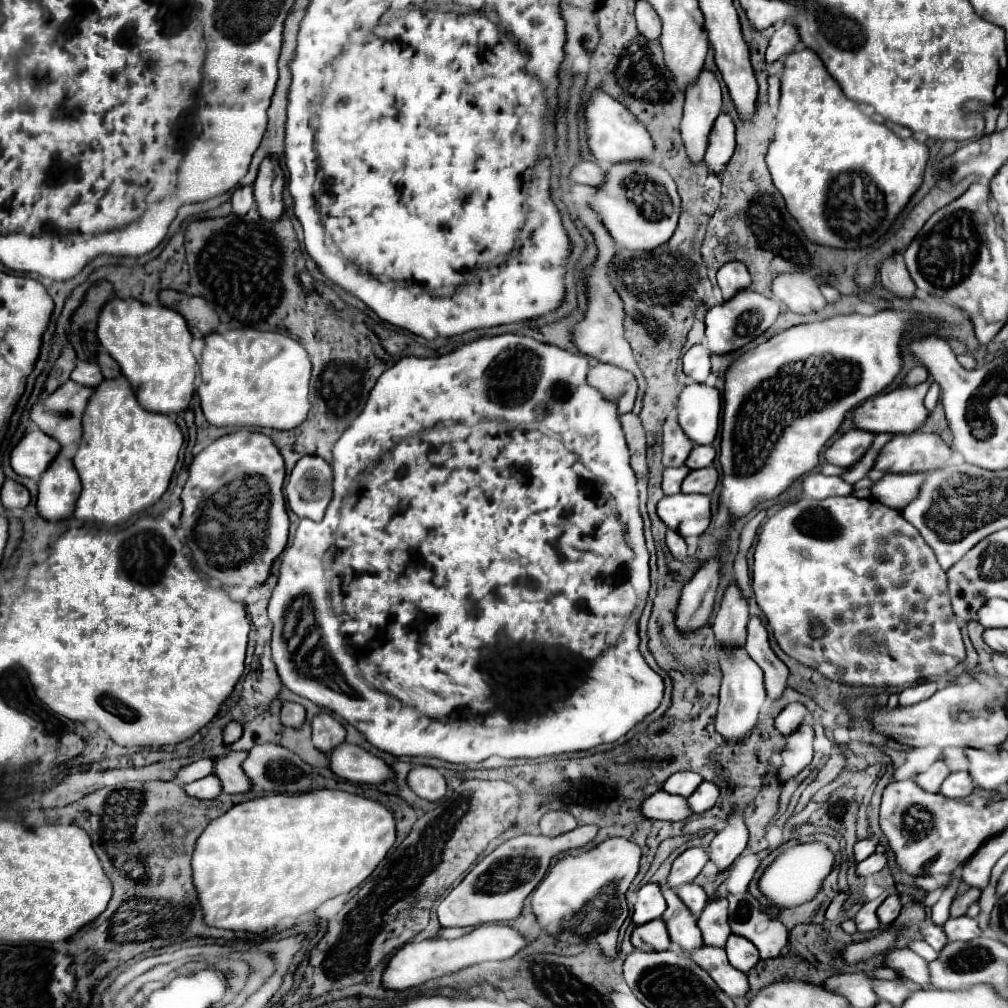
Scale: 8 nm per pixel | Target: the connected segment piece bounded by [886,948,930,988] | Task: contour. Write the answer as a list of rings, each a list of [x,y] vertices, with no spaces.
[[[910,948],[896,950],[888,956],[886,966],[896,968],[902,978],[910,978],[918,982],[922,988],[930,988],[930,968],[924,958],[914,954]]]

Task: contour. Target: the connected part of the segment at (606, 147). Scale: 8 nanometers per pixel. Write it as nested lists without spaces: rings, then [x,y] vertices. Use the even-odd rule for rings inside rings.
[[[594,92],[588,108],[588,146],[596,156],[596,162],[604,164],[622,164],[622,162],[654,162],[654,140],[648,130],[638,122],[638,118],[620,102],[606,96],[604,92]]]

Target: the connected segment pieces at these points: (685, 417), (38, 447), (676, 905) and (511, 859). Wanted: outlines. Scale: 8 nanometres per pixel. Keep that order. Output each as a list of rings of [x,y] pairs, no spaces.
[[[688,384],[678,396],[678,420],[694,444],[712,444],[720,424],[720,392],[706,384]]]
[[[30,428],[20,444],[12,450],[10,466],[18,476],[26,476],[38,482],[42,474],[52,466],[60,450],[62,446],[54,438],[46,436],[38,428]]]
[[[662,886],[662,894],[668,902],[668,908],[662,914],[662,920],[666,922],[670,942],[678,944],[686,952],[698,950],[702,946],[702,934],[700,934],[700,928],[696,926],[696,918],[682,904],[682,900],[676,896],[674,890]]]
[[[548,812],[540,820],[540,834],[544,836],[516,836],[512,840],[502,842],[496,850],[484,856],[466,876],[464,880],[446,896],[446,900],[438,906],[438,920],[442,926],[476,926],[484,922],[504,922],[520,916],[524,900],[532,890],[540,884],[546,870],[550,868],[550,860],[560,852],[568,852],[572,848],[582,848],[594,840],[598,826],[578,826],[576,820],[568,812]]]

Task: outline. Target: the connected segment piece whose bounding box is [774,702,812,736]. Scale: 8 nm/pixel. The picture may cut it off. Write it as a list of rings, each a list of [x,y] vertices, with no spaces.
[[[792,702],[792,704],[786,704],[780,714],[774,718],[774,728],[782,734],[782,736],[788,736],[794,728],[798,728],[798,724],[802,720],[810,720],[812,714],[806,710],[804,704],[798,704],[798,702]]]

